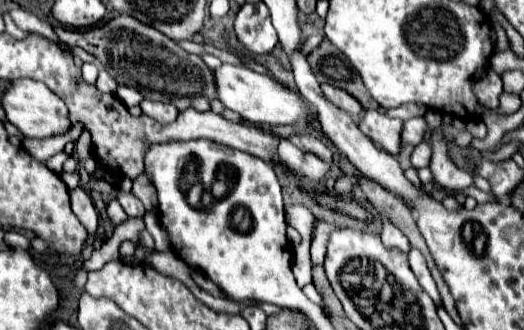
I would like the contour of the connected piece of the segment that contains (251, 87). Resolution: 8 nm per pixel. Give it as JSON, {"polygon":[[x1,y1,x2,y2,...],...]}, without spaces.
{"polygon":[[221,64,213,70,217,98,225,108,241,114,241,118,255,124,299,124,307,122,307,118,317,118,315,110,299,96,297,90,285,88,271,80,267,74,257,74,245,66]]}

